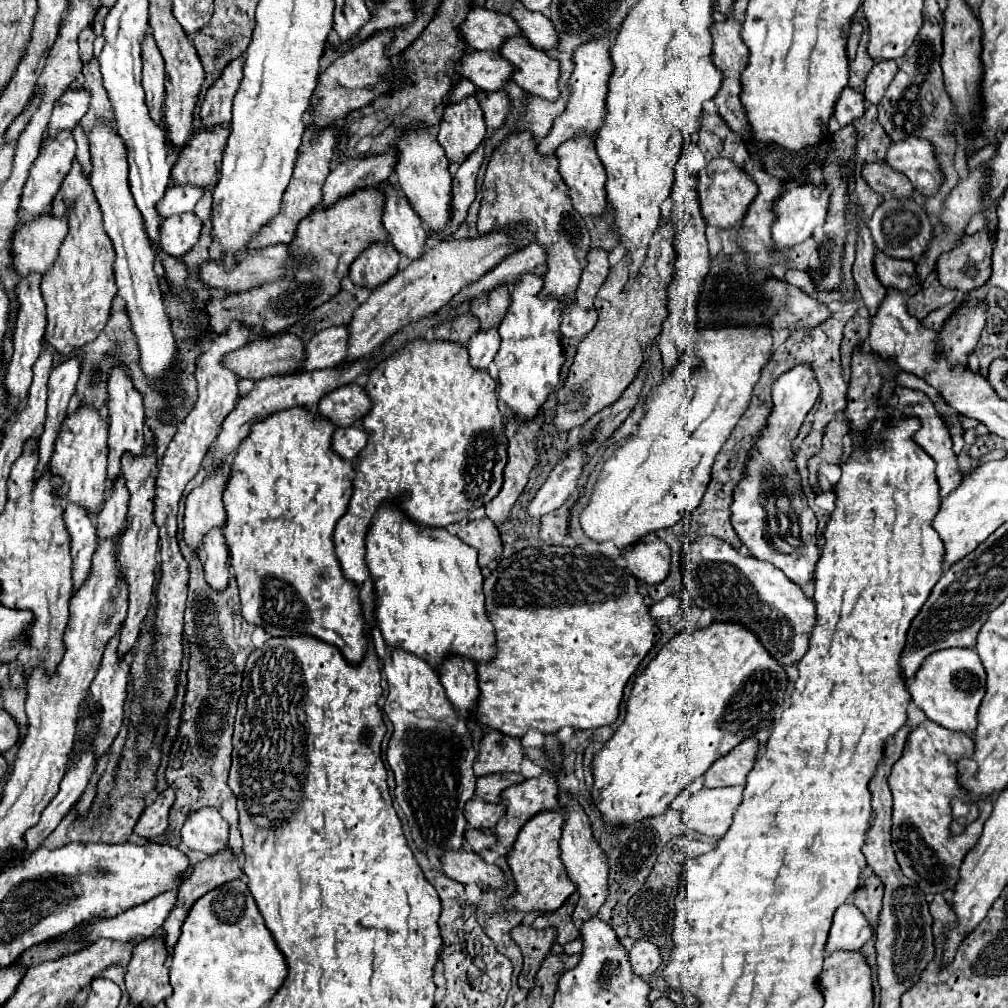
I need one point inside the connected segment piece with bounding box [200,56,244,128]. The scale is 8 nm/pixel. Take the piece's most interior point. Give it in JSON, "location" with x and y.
{"location":[216,109]}

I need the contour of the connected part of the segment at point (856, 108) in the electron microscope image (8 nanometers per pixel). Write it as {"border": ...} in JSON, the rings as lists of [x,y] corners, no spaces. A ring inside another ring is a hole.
{"border":[[[846,86],[844,92],[838,96],[836,100],[836,108],[834,108],[834,118],[840,126],[850,124],[852,120],[856,120],[858,116],[862,116],[866,110],[866,100],[864,100],[864,92]]]}

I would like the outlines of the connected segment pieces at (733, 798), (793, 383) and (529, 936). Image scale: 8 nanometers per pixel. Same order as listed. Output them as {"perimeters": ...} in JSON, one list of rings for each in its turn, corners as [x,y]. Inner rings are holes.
{"perimeters":[[[[742,786],[730,788],[702,788],[690,794],[682,804],[682,820],[688,828],[708,834],[722,836],[730,828],[730,818],[742,802]]],[[[796,364],[796,368],[784,372],[774,382],[774,412],[768,418],[768,426],[762,430],[758,444],[752,448],[752,460],[746,466],[744,480],[740,480],[734,490],[732,504],[732,526],[750,554],[774,564],[798,586],[806,586],[814,580],[814,566],[820,550],[816,540],[818,522],[802,494],[790,444],[818,396],[820,386],[810,364]]],[[[518,924],[516,928],[512,928],[510,936],[512,940],[516,940],[516,944],[524,954],[524,968],[522,968],[522,974],[518,976],[518,984],[520,988],[530,990],[544,956],[550,952],[552,944],[556,942],[556,930],[554,928],[536,930],[532,926]]]]}

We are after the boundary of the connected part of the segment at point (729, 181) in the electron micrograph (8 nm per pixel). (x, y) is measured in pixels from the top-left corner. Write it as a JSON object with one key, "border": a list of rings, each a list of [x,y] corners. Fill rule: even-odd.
{"border":[[[716,158],[708,162],[708,166],[700,172],[698,198],[702,216],[710,226],[736,228],[744,220],[748,204],[752,204],[752,200],[756,198],[756,182],[748,176],[748,172],[744,172],[744,168],[734,164],[730,158]]]}

